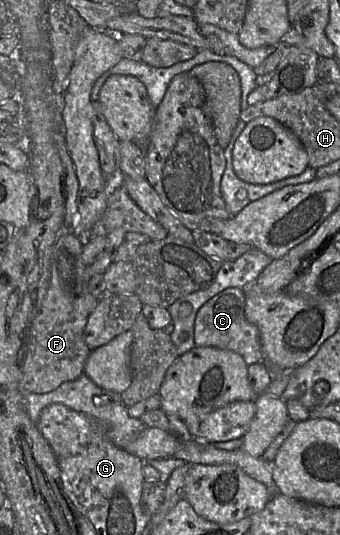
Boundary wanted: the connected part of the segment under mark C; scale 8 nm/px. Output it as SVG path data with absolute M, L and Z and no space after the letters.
M227 288L207 301L198 310L195 318L195 346L233 351L241 355L247 365L262 363L260 333L257 326L245 317L245 303L245 289L242 288Z

